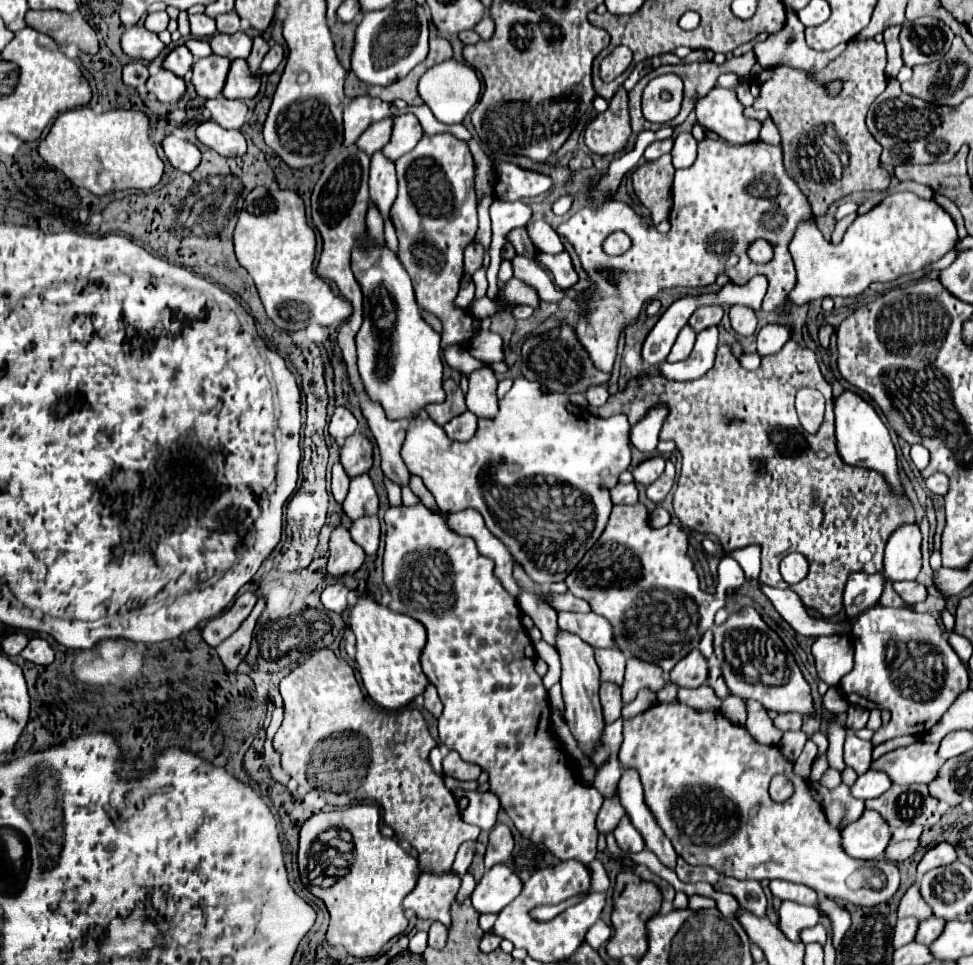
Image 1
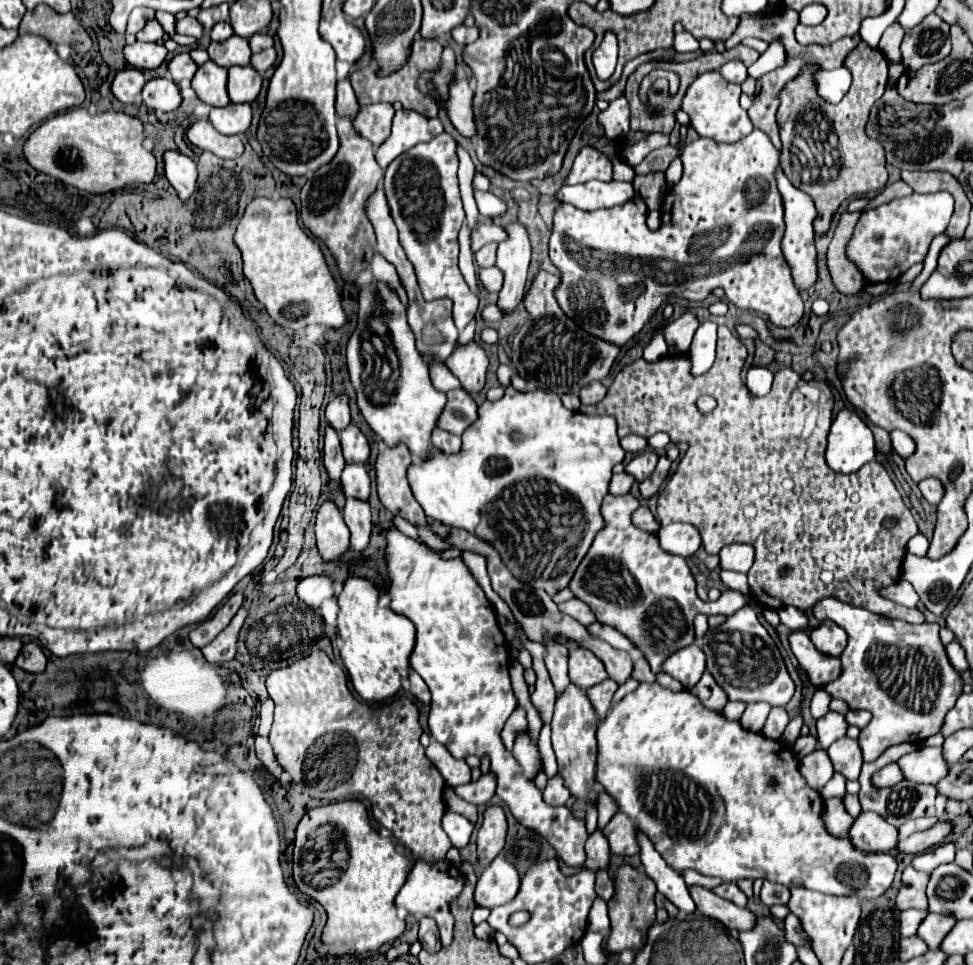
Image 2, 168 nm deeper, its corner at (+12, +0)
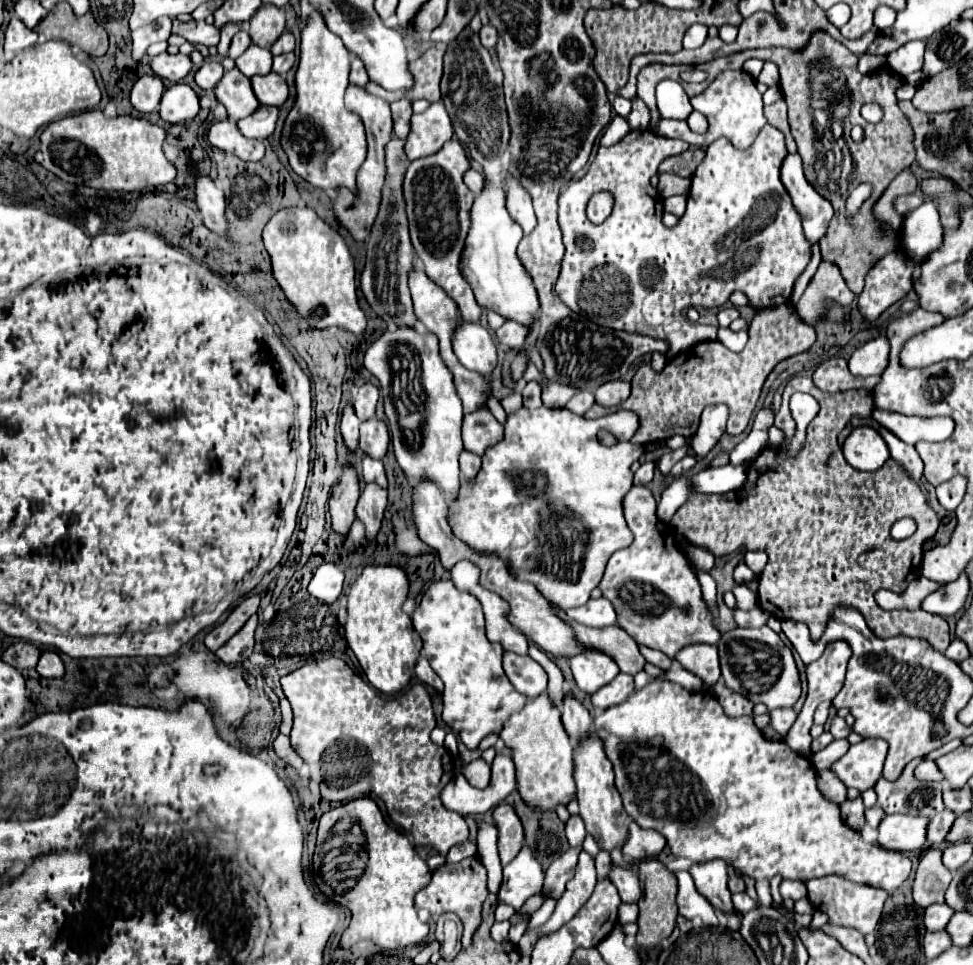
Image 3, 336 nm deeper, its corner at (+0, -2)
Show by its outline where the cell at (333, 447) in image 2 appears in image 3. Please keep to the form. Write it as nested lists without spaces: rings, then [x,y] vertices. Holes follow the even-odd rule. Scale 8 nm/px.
[[[347,405],[343,409],[343,417],[341,417],[341,435],[343,435],[343,443],[345,443],[345,447],[347,447],[349,453],[353,453],[357,449],[359,425],[361,425],[361,421],[355,417],[353,407]]]

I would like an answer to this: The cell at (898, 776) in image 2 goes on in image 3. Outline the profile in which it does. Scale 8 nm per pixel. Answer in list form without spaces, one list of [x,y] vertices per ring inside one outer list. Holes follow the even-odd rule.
[[[923,759],[917,767],[915,767],[915,779],[923,779],[923,781],[943,781],[943,775],[939,773],[937,765],[929,759]]]

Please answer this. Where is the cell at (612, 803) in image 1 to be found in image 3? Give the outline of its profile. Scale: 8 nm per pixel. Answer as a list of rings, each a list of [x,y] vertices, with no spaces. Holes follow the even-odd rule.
[[[611,863],[609,881],[617,887],[621,901],[637,903],[637,899],[639,899],[639,895],[641,895],[641,889],[639,889],[637,875],[635,875],[631,869],[625,869],[625,867],[619,867],[619,865]]]

